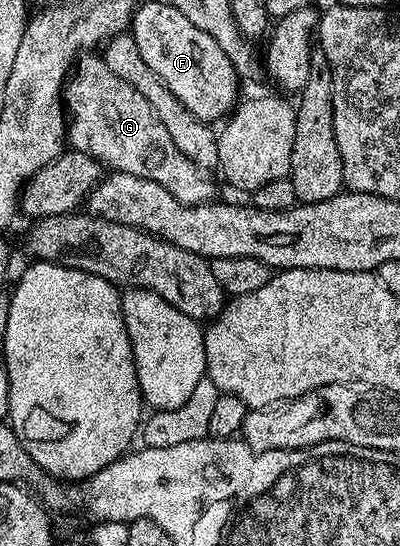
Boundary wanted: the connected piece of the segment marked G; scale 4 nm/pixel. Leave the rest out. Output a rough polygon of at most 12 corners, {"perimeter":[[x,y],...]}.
{"perimeter":[[81,55],[62,89],[67,143],[105,169],[209,203],[130,82]]}

